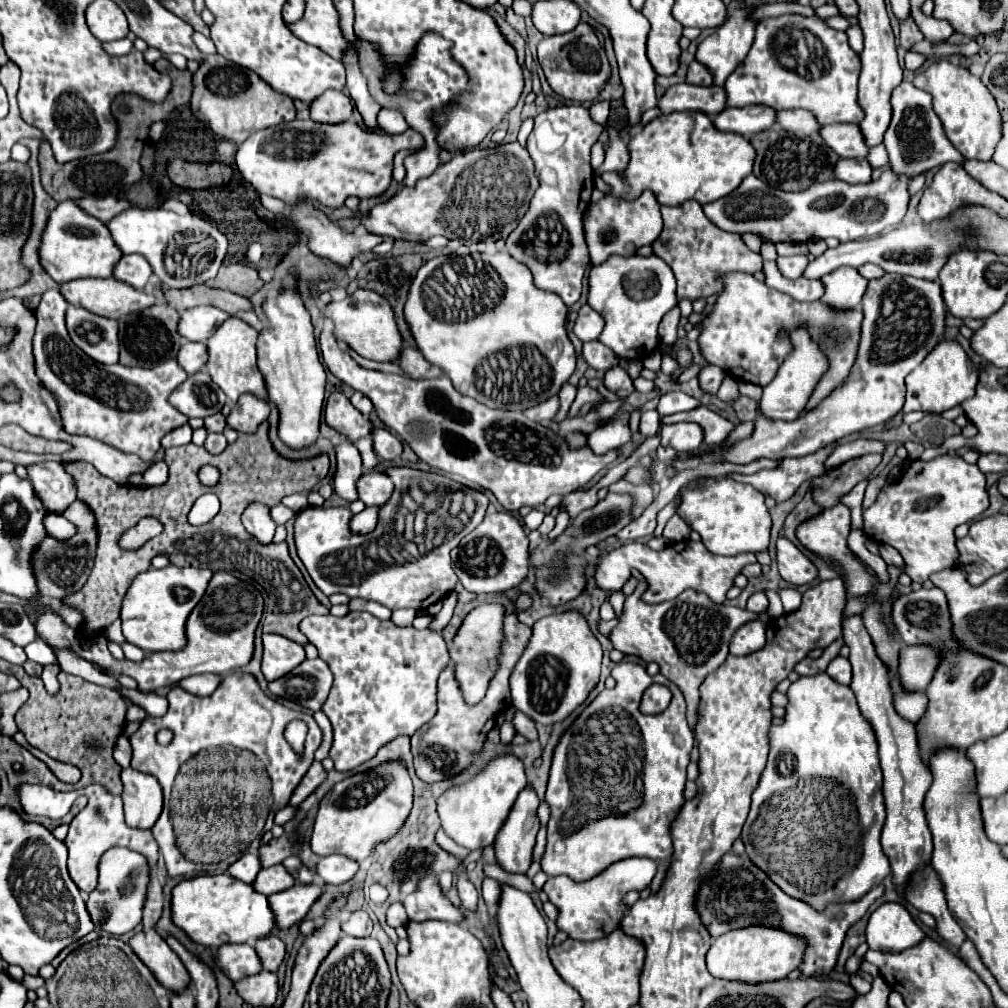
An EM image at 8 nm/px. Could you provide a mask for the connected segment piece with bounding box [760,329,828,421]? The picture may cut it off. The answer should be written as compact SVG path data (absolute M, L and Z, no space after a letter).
M796 329L796 333L792 333L792 345L794 345L794 351L786 357L786 361L778 369L776 377L764 387L764 395L760 401L762 413L772 419L794 421L796 417L800 417L800 413L806 407L808 397L812 395L824 369L828 367L826 357L820 353L820 349L816 349L816 343L810 341L810 337L808 337L808 333L804 333L804 329Z

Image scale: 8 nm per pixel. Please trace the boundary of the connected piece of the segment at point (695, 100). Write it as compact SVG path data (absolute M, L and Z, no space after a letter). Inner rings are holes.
M672 85L666 89L664 97L658 101L662 113L670 111L704 111L710 117L716 117L720 111L726 109L726 91L724 87L710 85Z

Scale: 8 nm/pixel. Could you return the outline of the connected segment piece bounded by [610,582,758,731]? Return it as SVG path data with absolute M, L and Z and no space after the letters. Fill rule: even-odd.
M639 582L634 593L626 597L624 609L618 615L618 625L610 633L610 641L614 649L626 655L640 657L646 663L656 661L660 665L660 673L668 677L674 685L678 685L678 689L684 693L686 721L694 731L698 723L698 687L726 661L728 645L736 629L740 629L748 621L756 621L758 613L750 613L740 607L716 605L704 593L692 589L684 591L668 603L648 605L642 603L641 599L646 587L645 582Z

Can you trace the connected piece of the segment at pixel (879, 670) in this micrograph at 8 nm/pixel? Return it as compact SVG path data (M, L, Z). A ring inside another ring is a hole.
M854 615L842 621L844 639L850 647L850 663L852 663L852 683L850 689L858 699L860 713L872 725L876 743L878 743L878 757L880 767L884 773L884 799L886 799L886 823L882 829L882 847L892 865L892 879L902 893L904 883L910 879L912 871L928 865L932 853L932 835L926 825L924 813L924 797L932 783L932 775L920 757L920 747L916 739L916 729L910 723L904 723L900 715L894 713L892 707L892 691L890 691L890 677L884 669L884 663L876 657L872 649L872 641L868 631L864 629L862 617Z

